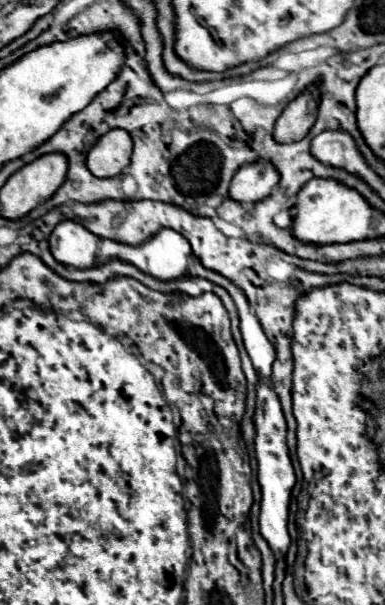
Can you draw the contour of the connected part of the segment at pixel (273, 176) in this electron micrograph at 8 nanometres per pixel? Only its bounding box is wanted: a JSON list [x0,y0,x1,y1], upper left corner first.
[231,160,279,204]

